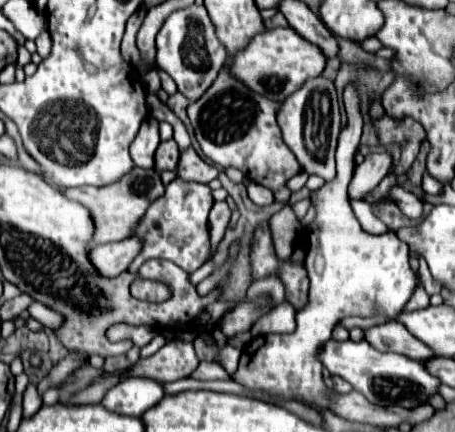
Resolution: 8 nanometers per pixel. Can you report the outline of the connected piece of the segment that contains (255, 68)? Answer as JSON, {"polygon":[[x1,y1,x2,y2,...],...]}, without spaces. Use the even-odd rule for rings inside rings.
{"polygon":[[291,27,269,29,261,35,255,35,249,45,233,57,233,73,241,79,251,91,261,93,273,101,285,101,291,93,303,87,307,79,319,77,327,65,327,57,319,47,303,39]]}

